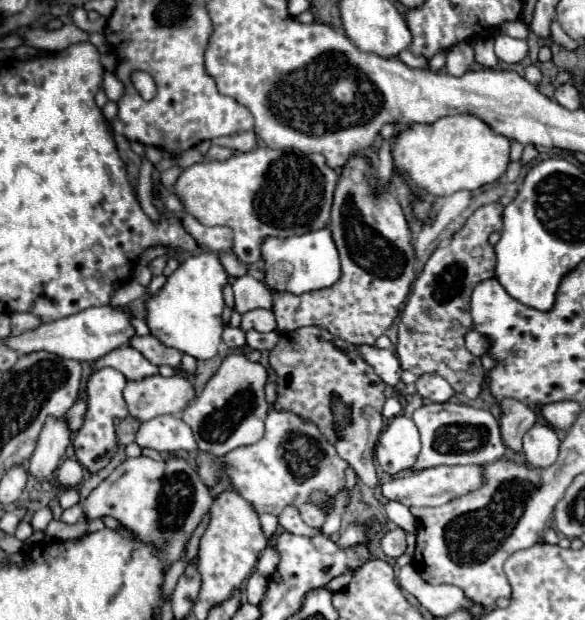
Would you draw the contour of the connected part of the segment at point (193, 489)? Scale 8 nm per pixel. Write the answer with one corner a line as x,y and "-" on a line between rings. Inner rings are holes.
142,455
126,459
88,495
84,501
84,517
88,521
114,517
130,529
140,543
152,545
164,569
170,569
182,559
186,543
192,539
210,505
210,489
184,459
152,461

